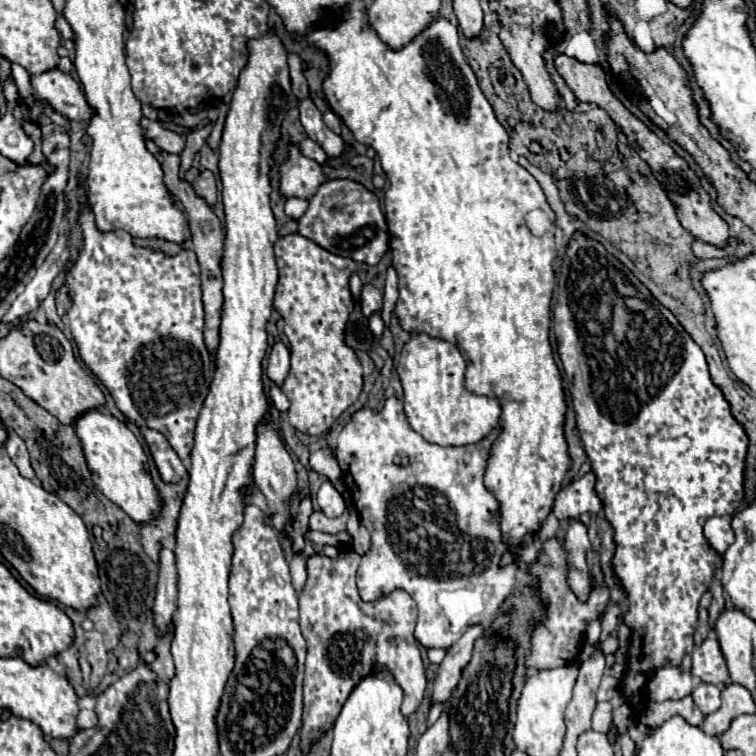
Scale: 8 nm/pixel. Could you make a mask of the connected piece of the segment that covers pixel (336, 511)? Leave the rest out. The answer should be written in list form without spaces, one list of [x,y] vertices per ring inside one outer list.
[[[324,481],[316,493],[318,505],[324,511],[326,517],[340,517],[344,511],[344,499],[342,495],[334,489],[334,485],[330,481]]]

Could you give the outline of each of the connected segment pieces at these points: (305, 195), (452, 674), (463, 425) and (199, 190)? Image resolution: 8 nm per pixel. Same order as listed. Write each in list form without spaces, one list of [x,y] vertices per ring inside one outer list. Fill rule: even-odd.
[[[288,143],[288,159],[280,165],[280,195],[290,199],[310,199],[324,181],[322,167],[302,155],[298,143]]]
[[[472,625],[460,637],[460,641],[456,641],[456,645],[452,645],[446,651],[446,657],[436,671],[436,683],[434,683],[434,695],[432,695],[434,703],[444,703],[452,695],[452,691],[456,689],[456,685],[462,679],[462,669],[472,659],[474,643],[484,635],[486,635],[484,625]]]
[[[412,333],[398,363],[404,387],[404,411],[408,423],[426,441],[438,445],[470,445],[484,439],[500,423],[502,407],[498,399],[474,395],[464,385],[466,361],[454,343],[432,339],[426,333]]]
[[[202,171],[198,177],[192,179],[190,185],[194,187],[196,195],[202,197],[208,205],[214,205],[214,203],[216,203],[216,193],[218,193],[218,189],[216,189],[216,179],[214,179],[212,171]]]

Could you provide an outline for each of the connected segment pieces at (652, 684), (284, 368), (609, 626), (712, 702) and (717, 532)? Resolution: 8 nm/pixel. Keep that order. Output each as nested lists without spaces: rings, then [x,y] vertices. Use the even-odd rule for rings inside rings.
[[[664,663],[654,671],[646,687],[648,687],[650,699],[654,701],[680,699],[692,691],[692,675],[680,665]]]
[[[278,341],[272,345],[266,373],[276,385],[282,385],[288,371],[290,371],[290,349],[282,341]]]
[[[610,603],[608,607],[606,607],[606,611],[604,611],[604,615],[602,615],[602,635],[600,635],[600,643],[608,637],[608,635],[612,635],[614,631],[616,631],[616,627],[618,627],[618,623],[620,623],[620,607],[616,605],[616,603]]]
[[[698,683],[692,691],[692,699],[704,715],[710,715],[720,707],[720,687],[708,685],[708,683]]]
[[[710,517],[704,525],[704,535],[718,555],[724,555],[728,545],[734,541],[730,517]]]

